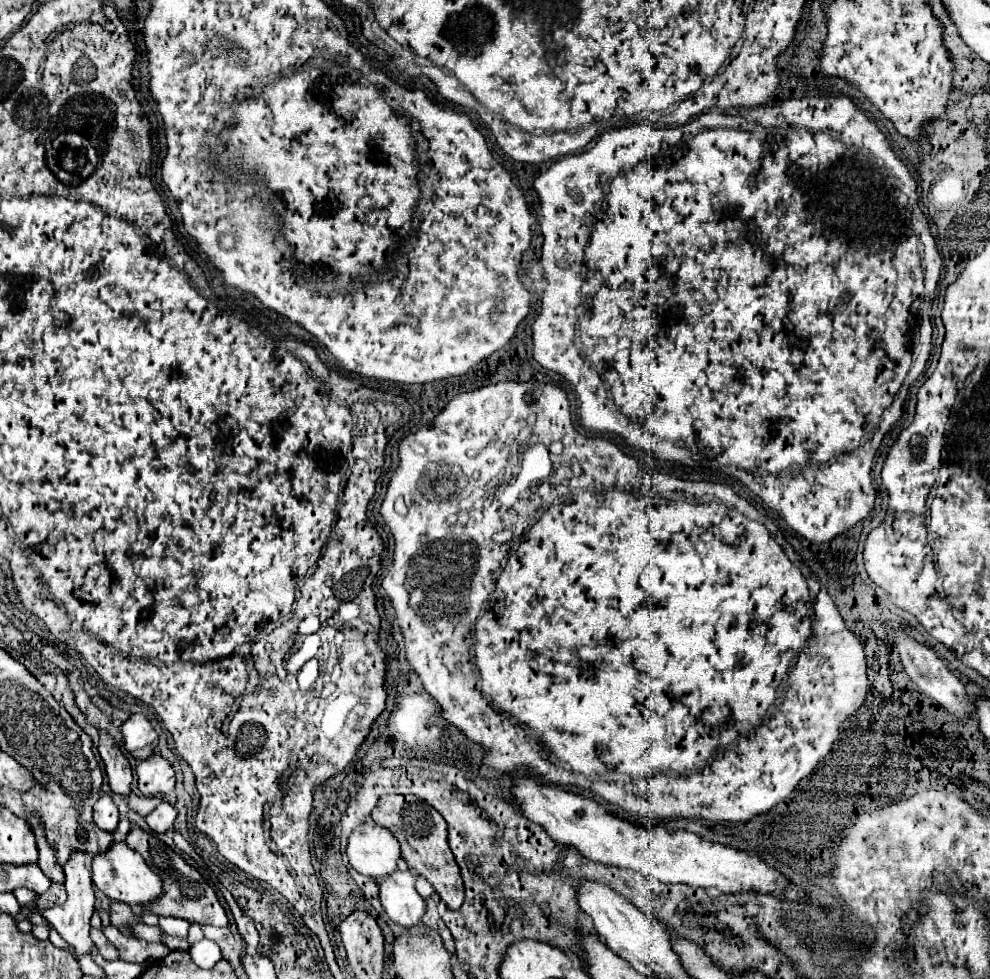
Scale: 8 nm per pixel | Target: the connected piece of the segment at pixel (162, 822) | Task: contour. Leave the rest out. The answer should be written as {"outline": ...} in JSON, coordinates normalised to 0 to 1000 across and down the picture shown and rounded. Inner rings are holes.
{"outline":[[[164,819],[156,829],[152,829],[149,834],[147,834],[147,840],[149,840],[149,844],[152,844],[152,848],[156,850],[156,852],[164,852],[164,850],[168,850],[170,846],[174,846],[174,842],[176,842],[176,838],[178,838],[178,825],[176,823],[172,823],[170,819]]]}

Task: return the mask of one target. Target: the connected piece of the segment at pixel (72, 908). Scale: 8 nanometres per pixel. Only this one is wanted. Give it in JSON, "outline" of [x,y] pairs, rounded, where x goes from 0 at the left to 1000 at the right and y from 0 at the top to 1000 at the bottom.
{"outline":[[[73,870],[71,878],[65,883],[65,893],[67,893],[67,911],[69,919],[61,927],[48,927],[42,932],[42,936],[59,950],[59,954],[75,968],[77,974],[93,974],[97,966],[93,964],[91,958],[91,938],[95,934],[95,909],[93,909],[93,891],[87,885],[87,870]]]}

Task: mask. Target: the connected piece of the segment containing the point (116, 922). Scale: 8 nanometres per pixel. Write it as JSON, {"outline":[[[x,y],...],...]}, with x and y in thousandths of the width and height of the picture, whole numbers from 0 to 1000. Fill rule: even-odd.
{"outline":[[[113,921],[111,923],[111,944],[117,946],[125,956],[137,958],[133,954],[133,946],[143,944],[143,940],[141,940],[141,936],[131,925],[121,923],[121,921]]]}

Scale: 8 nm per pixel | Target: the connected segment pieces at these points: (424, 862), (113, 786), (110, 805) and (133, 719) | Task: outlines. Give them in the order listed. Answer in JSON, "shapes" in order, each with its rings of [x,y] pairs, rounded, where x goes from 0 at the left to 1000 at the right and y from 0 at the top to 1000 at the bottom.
{"shapes":[[[[388,811],[376,827],[376,836],[382,844],[400,854],[406,864],[406,876],[412,880],[412,885],[438,905],[438,909],[455,930],[463,930],[469,921],[469,903],[461,876],[453,864],[453,844],[444,829],[420,813]]],[[[101,748],[99,768],[101,768],[103,778],[105,778],[105,782],[107,782],[111,807],[113,807],[115,811],[121,811],[121,813],[129,813],[129,811],[131,811],[131,801],[133,801],[131,780],[129,780],[129,776],[125,774],[123,766],[115,760],[115,756],[113,756],[107,748]]],[[[103,811],[95,821],[95,842],[107,850],[115,850],[119,844],[119,825],[109,811]]],[[[133,729],[123,742],[125,752],[125,770],[137,776],[147,776],[147,772],[156,770],[160,750],[154,740],[143,729]]]]}

